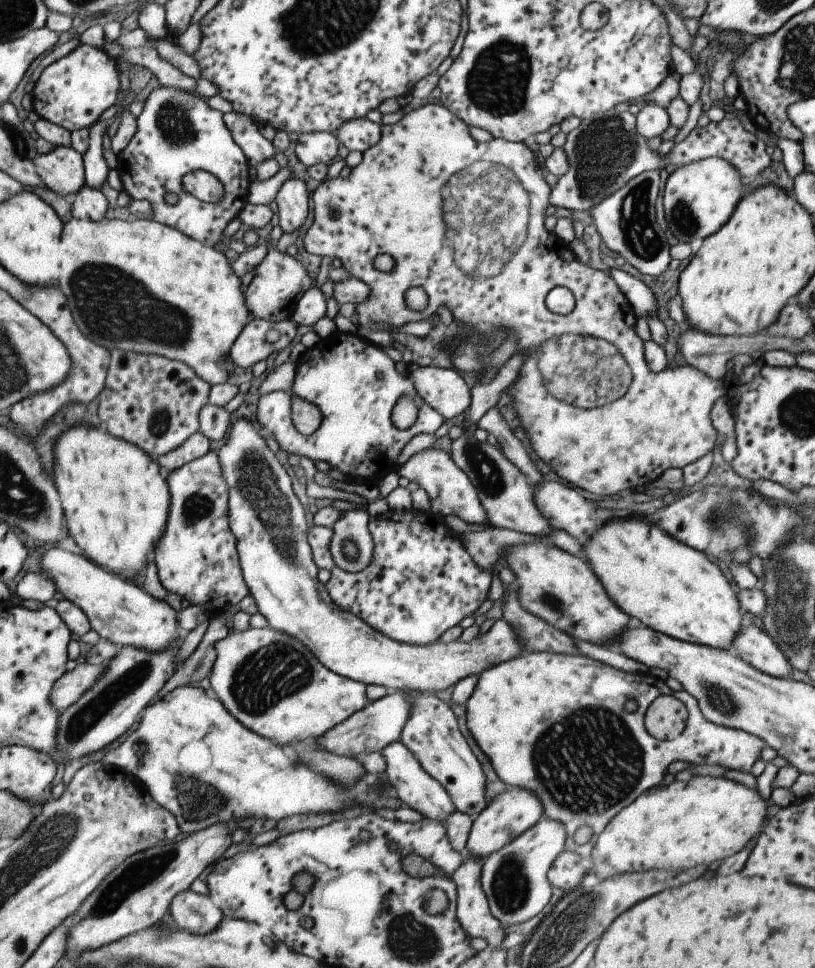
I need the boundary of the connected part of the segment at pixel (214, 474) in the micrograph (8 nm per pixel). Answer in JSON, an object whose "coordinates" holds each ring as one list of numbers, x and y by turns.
{"coordinates":[[208,451,207,454,189,462,173,472,164,475,169,492,169,510,165,520,165,532,163,538,153,544,153,556,157,566,159,584,168,593,179,595,189,602,189,606,201,608,207,616,210,612,220,614,227,606,238,604,247,594,247,586,243,583,239,556,233,532,229,530,227,522,227,498,229,490,220,474,217,452]]}

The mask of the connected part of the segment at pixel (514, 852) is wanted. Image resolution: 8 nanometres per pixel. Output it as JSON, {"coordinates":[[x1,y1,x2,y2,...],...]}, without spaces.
{"coordinates":[[541,818,521,836,483,859,479,886,488,900,489,913,502,925,521,924,537,916,551,898,546,875,551,864,564,850,565,828,557,820]]}

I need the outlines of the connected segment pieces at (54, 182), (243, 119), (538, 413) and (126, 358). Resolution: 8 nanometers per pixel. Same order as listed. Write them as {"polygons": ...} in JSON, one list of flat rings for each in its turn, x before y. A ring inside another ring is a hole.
{"polygons":[[[54,147,47,154,37,155,33,170,47,189,60,197,76,194,84,186,82,156,71,147]],[[227,112,222,120,237,147,243,152,248,168,257,168,263,160,273,158,274,147,259,133,259,124,245,114]],[[440,104,421,106,421,108,411,110,407,114,403,113,401,120,397,120,395,124,381,125,379,142,362,153,361,162,355,168,351,168,347,178,331,178,319,183,311,194,313,222,303,237,302,248,312,255,337,258,341,267,345,268,351,277,357,278,369,286,369,298,355,306,353,321,357,328,383,331,389,330,389,328,399,328,399,326,409,324,409,322,427,320,436,314,436,309,439,306,443,306,451,312,452,318,457,324,471,328,475,332,474,336,477,334,479,338,487,336,495,330,501,330,501,326,505,328,507,335,515,334,517,336,516,352,523,354,523,364,519,368,519,376,515,378,515,382,509,390,509,396,513,402,513,412,516,410,517,418,519,418,518,434,527,438,529,446,541,461,549,465,549,468,561,480,573,487,596,495,614,495,621,490,634,490,653,483,664,470,668,468,682,469,686,464,695,462,713,449,718,434,711,424,709,412,714,402,721,396,725,396,725,386,723,386,722,379,711,380,689,365,668,365,661,372,649,370,643,354,643,342,638,339,634,332,637,317,625,296,615,286,615,282,609,274,604,274,591,268,591,266,583,266,581,262,577,262,573,258,573,254,569,252,568,245,554,236,551,231,545,230,543,212,549,205,550,189,545,183,538,164,535,163,535,158,533,152,521,142,502,139,492,139,487,143,476,142,470,136,469,126,461,122,457,116,453,116,445,106],[331,210,335,210,339,214,333,220,329,216],[380,254,387,254,393,259,395,266,391,272,379,272,373,267,373,259],[417,286,425,291,427,304,421,312,410,312,405,307,403,295,409,288],[554,287,567,288,573,296,574,308,565,316,552,314,545,307,545,296]],[[113,349,103,388,97,396,97,416,113,438,131,442,156,460,198,431,199,408,208,402,209,391,210,385,197,378,183,362]]]}

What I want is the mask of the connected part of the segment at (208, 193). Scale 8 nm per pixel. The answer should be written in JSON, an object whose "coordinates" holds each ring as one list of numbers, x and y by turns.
{"coordinates":[[203,170,187,172,182,178,182,184,187,194,201,202,215,204,223,196,221,182,213,174]]}

